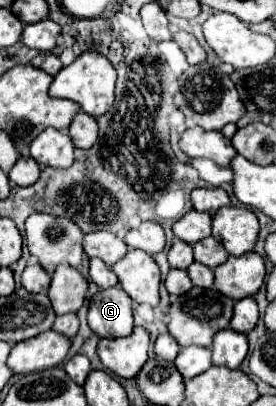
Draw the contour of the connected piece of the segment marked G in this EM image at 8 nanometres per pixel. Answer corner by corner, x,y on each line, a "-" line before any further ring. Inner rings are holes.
119,285
97,291
89,301
87,321
99,337
129,335
133,331
131,297

